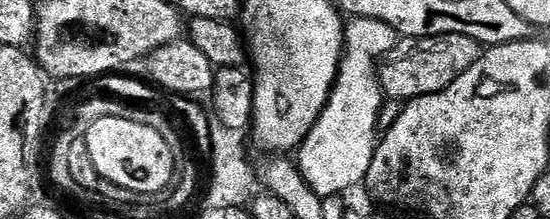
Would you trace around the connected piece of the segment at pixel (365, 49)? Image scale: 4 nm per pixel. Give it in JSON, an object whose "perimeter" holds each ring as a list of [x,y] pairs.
{"perimeter":[[[348,19],[345,27],[345,51],[331,96],[319,120],[315,120],[315,128],[307,132],[295,151],[295,161],[303,180],[307,180],[309,187],[323,200],[330,200],[336,194],[353,190],[364,183],[379,145],[377,125],[381,118],[383,122],[383,107],[387,102],[381,93],[377,71],[381,59],[393,51],[398,41],[397,31],[383,24],[383,20]]]}

